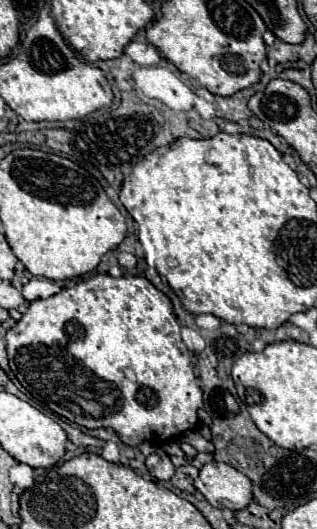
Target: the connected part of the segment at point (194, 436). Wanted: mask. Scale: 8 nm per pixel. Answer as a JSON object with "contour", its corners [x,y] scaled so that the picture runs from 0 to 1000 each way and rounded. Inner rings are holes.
{"contour":[[[599,815],[599,819],[580,819],[580,834],[599,837],[618,853],[675,853],[675,841],[662,834],[650,834],[625,815]]]}

